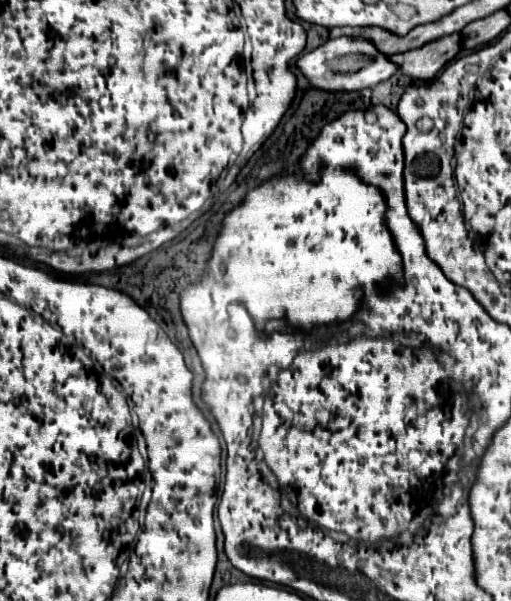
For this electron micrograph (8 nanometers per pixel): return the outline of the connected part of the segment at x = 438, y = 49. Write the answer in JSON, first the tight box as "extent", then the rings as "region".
{"extent":[392,33,462,79],"region":[[[462,33],[446,35],[444,39],[436,39],[424,47],[396,53],[392,59],[400,65],[402,73],[410,77],[430,79],[434,77],[448,61],[452,61],[462,49]]]}

